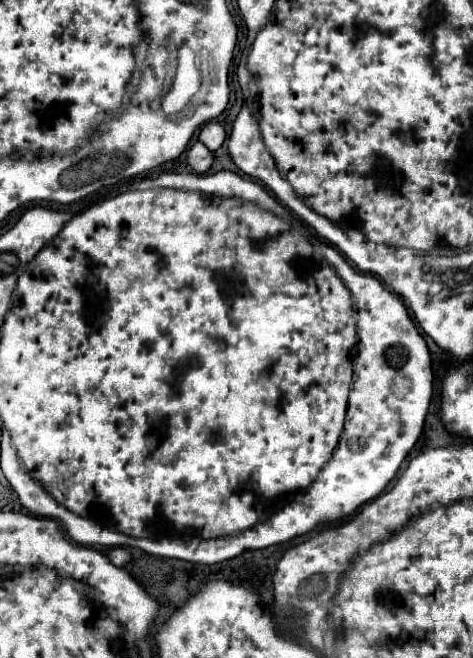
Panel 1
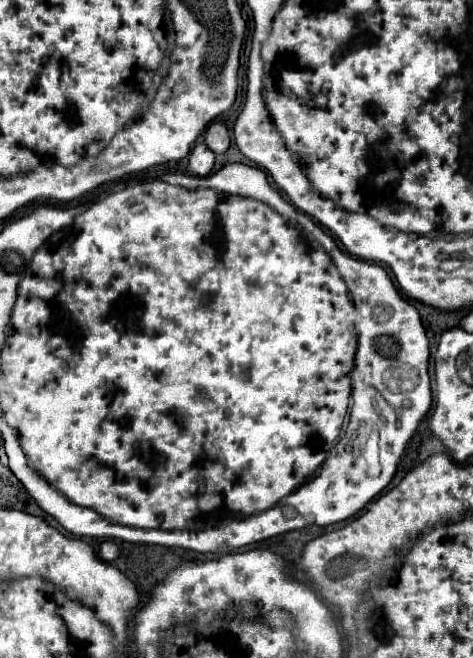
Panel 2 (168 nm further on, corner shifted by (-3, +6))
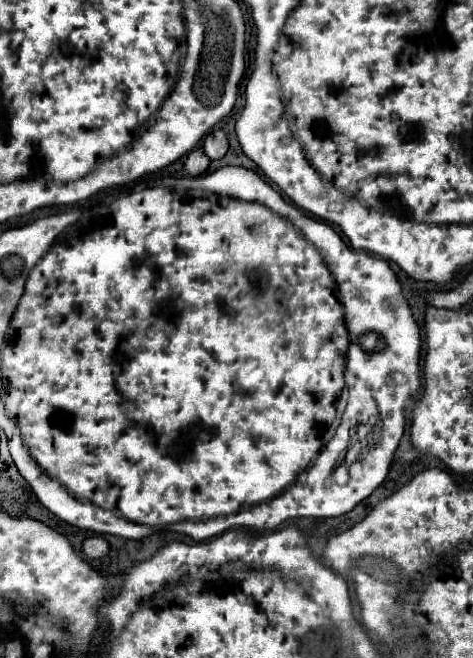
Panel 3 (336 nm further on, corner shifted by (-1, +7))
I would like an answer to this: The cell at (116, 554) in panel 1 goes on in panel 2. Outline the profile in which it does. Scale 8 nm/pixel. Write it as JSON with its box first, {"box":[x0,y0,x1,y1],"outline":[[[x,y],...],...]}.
{"box":[99,540,121,562],"outline":[[[109,540],[109,542],[103,542],[101,548],[99,548],[99,556],[101,556],[105,562],[113,562],[113,560],[117,560],[119,554],[121,554],[119,546],[117,546],[115,542],[111,542],[111,540]]]}

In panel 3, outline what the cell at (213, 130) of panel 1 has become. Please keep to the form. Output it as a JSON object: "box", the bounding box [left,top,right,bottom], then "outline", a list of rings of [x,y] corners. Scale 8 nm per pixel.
{"box":[203,129,229,159],"outline":[[[215,129],[215,131],[211,131],[207,137],[205,137],[205,141],[203,141],[203,149],[205,149],[205,153],[207,153],[207,157],[209,159],[221,159],[225,153],[227,153],[227,149],[229,149],[229,143],[227,143],[227,135],[221,131],[221,129]]]}

